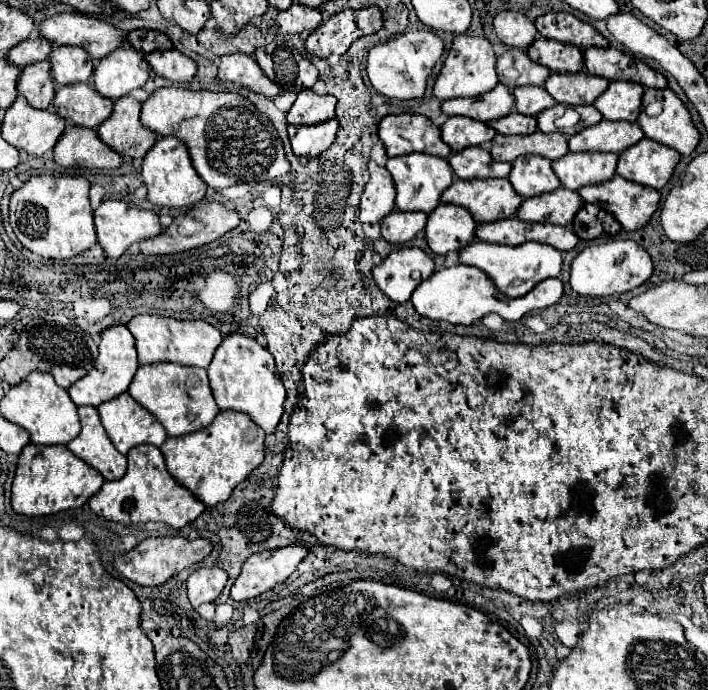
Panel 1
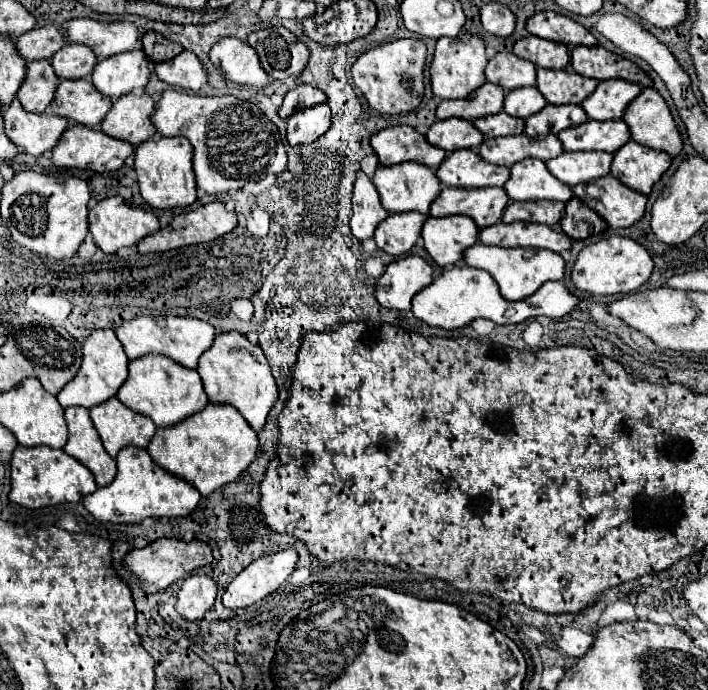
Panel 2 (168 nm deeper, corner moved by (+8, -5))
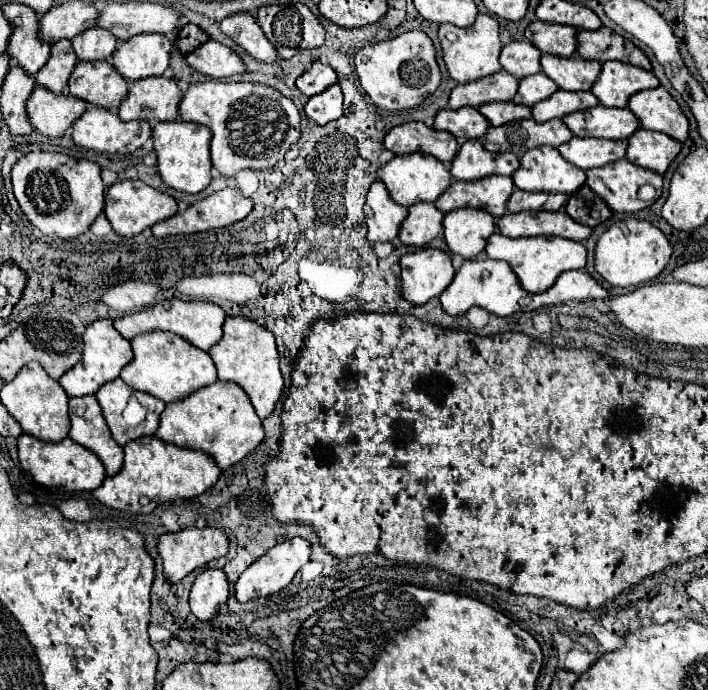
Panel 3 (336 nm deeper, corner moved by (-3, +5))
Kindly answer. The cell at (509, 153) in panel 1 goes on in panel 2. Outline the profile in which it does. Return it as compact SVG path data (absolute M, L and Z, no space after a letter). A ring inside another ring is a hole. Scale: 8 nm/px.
M527 134L503 136L503 138L485 138L481 144L481 158L497 166L513 166L525 158L539 158L543 162L557 158L563 152L563 146L557 136L529 138Z

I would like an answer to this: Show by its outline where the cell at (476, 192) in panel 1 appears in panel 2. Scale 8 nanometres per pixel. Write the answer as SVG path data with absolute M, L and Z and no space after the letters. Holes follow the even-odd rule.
M443 188L431 204L431 216L463 214L475 220L479 228L493 226L501 220L509 196L503 188Z

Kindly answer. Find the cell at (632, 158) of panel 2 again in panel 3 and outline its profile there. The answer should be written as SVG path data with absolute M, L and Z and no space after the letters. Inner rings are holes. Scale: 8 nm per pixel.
M638 128L628 138L628 154L626 158L632 164L638 164L642 168L654 170L658 174L664 174L670 166L670 162L678 156L682 144L662 132L652 132Z

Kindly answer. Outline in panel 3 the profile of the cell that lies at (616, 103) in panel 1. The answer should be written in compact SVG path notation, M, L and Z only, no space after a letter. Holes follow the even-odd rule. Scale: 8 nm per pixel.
M610 60L602 64L602 72L592 86L592 94L604 106L624 108L632 94L656 86L658 86L658 78L652 72L644 68L636 68L632 64Z

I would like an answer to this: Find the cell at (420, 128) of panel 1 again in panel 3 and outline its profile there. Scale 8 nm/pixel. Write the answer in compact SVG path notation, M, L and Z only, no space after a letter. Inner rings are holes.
M408 122L394 126L386 134L384 146L394 154L424 152L446 164L452 162L458 152L456 138L450 132L438 132L422 122Z

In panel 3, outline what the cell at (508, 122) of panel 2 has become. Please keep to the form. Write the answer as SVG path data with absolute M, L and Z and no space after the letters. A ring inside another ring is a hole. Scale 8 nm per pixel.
M488 102L478 108L492 126L506 124L520 118L530 118L530 108L516 102Z

